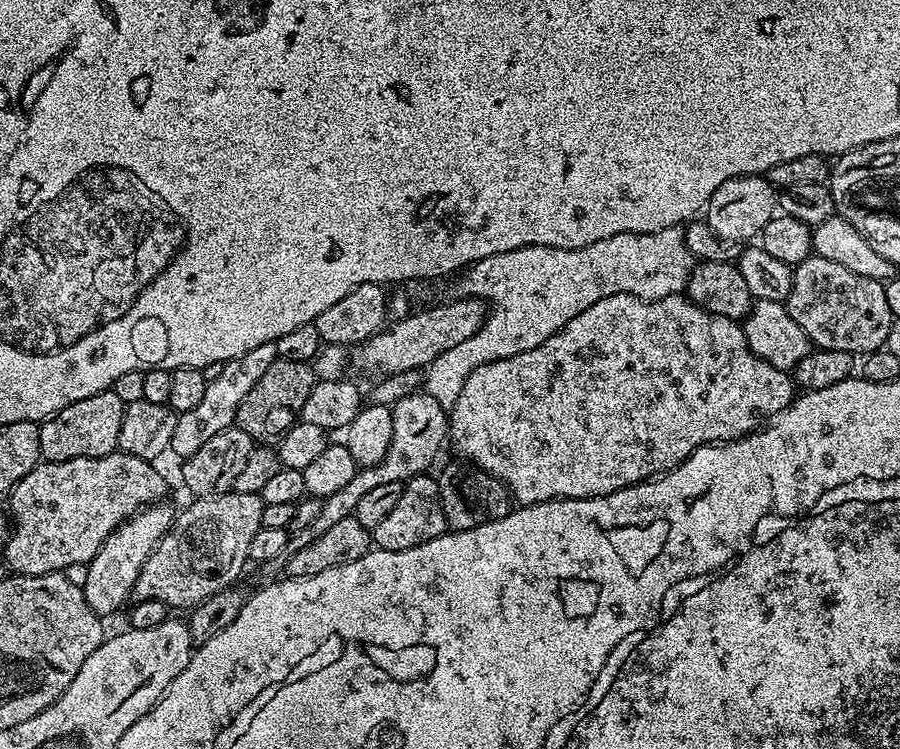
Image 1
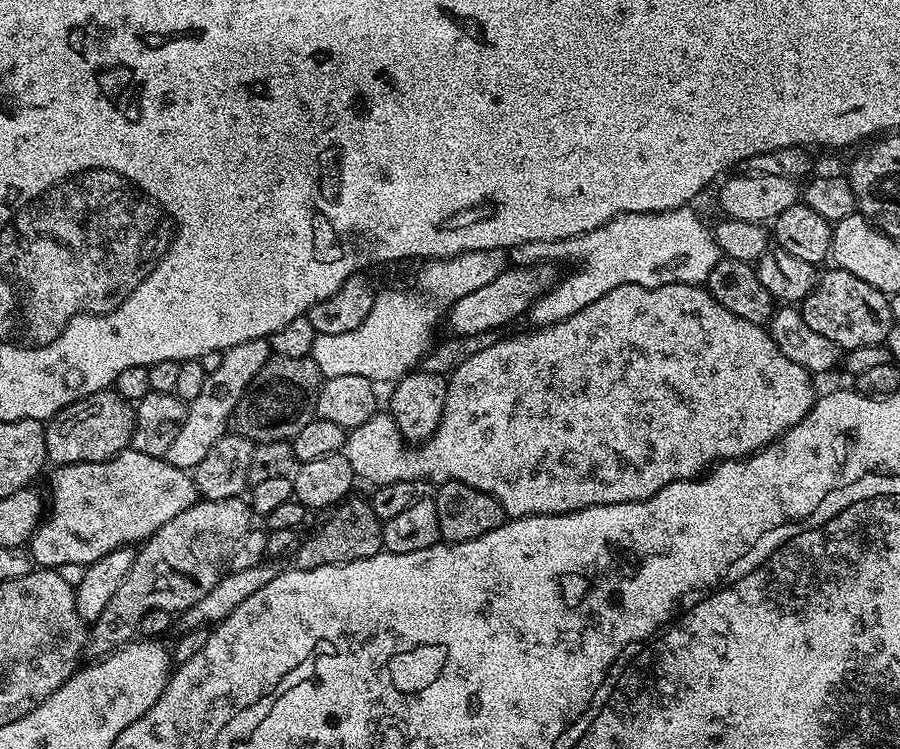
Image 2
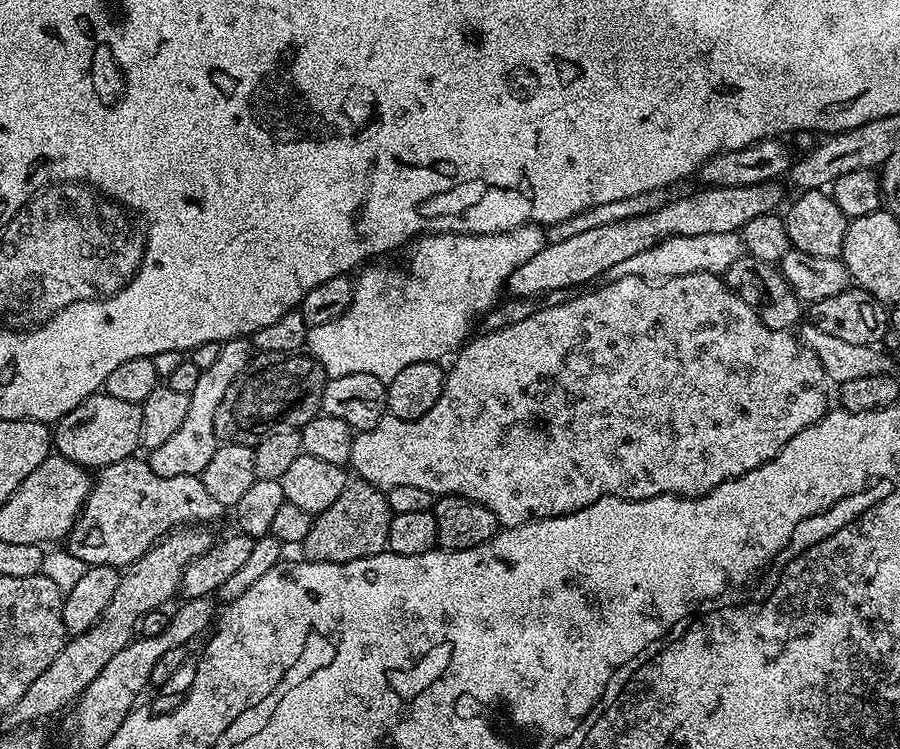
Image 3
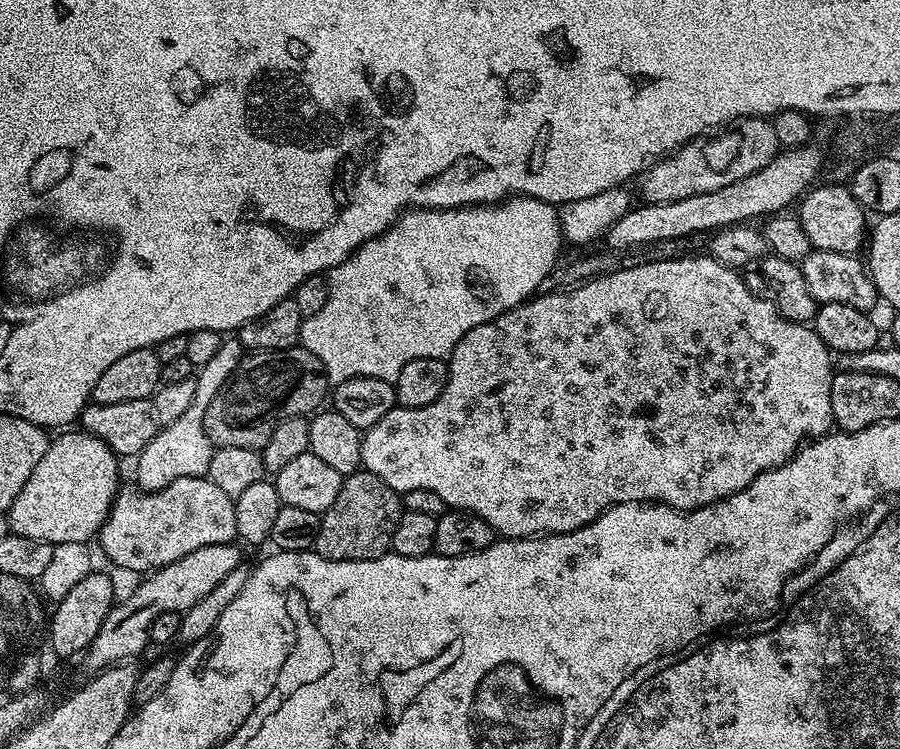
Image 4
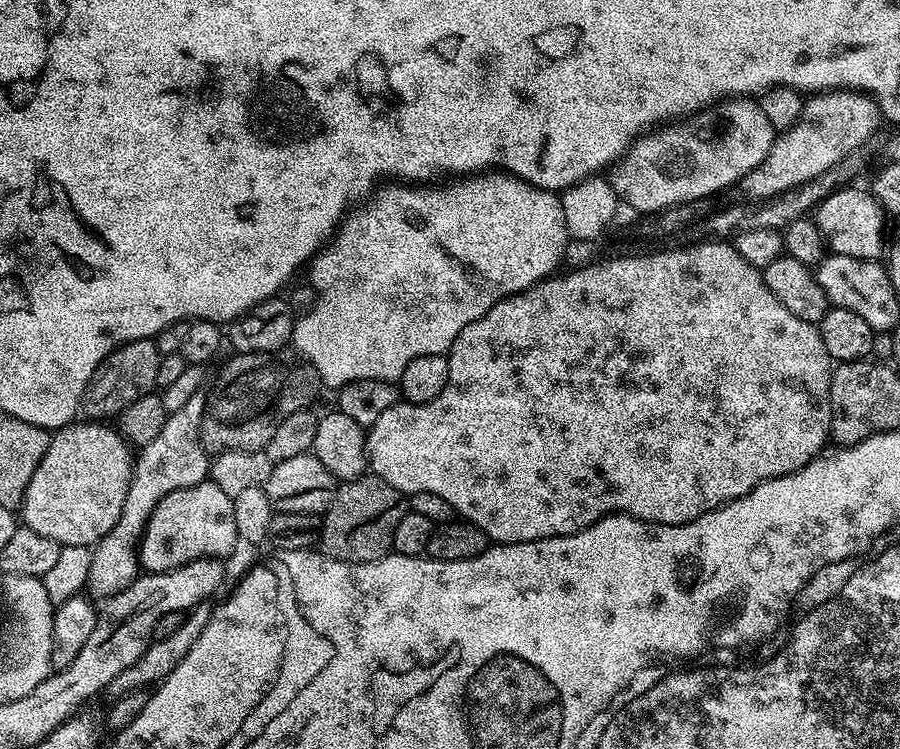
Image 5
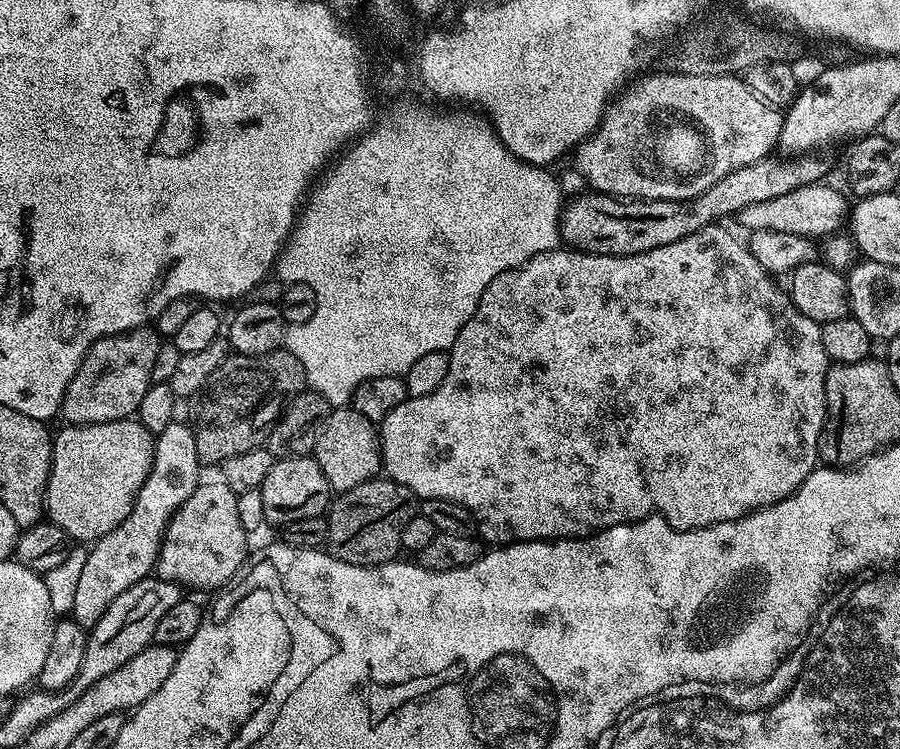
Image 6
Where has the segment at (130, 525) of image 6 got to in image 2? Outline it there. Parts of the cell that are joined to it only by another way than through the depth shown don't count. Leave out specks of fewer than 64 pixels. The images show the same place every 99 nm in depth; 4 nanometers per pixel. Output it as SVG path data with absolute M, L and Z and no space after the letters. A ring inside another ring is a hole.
M265 338L238 342L238 346L230 346L223 353L221 364L208 374L198 398L187 401L188 413L182 422L182 430L178 430L166 457L170 466L191 470L198 466L198 462L202 462L202 458L206 458L210 446L214 446L214 442L218 442L218 438L229 431L232 408L238 406L242 394L250 386L250 382L254 382L254 374L258 374L258 370L262 370L262 366L266 366L266 362L274 354L271 343Z

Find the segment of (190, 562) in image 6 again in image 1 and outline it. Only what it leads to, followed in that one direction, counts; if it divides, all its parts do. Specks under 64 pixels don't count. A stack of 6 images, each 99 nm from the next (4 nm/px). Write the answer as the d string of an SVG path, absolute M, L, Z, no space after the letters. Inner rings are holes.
M119 450L98 458L70 458L66 462L41 462L37 464L34 470L30 470L30 474L26 474L26 478L22 478L22 482L18 482L18 486L14 486L11 496L6 501L7 507L12 507L12 512L10 511L8 543L3 545L2 556L3 559L7 560L9 569L21 576L37 576L47 572L63 572L66 566L74 566L75 564L88 565L94 558L94 554L98 554L102 542L106 542L106 538L110 538L110 534L117 526L126 522L129 516L139 512L140 509L165 499L164 480L156 473L156 467L157 465L151 460L134 458L134 454L126 454Z

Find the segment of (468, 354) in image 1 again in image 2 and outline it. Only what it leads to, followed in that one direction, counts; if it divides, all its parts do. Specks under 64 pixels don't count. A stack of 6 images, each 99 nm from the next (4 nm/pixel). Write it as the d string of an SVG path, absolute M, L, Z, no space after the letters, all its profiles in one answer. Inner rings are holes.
M685 206L669 212L631 212L614 218L609 224L603 224L598 230L590 230L581 236L569 240L535 240L520 244L511 249L510 260L513 265L543 264L545 262L561 262L560 260L577 260L580 265L568 277L557 279L556 285L544 296L539 296L530 309L532 324L543 326L557 324L559 320L570 318L570 314L578 314L590 302L598 302L602 294L610 294L618 286L633 284L657 288L671 284L699 284L707 281L710 270L718 266L722 253L718 242L712 237L712 228L704 225L696 217L695 207Z

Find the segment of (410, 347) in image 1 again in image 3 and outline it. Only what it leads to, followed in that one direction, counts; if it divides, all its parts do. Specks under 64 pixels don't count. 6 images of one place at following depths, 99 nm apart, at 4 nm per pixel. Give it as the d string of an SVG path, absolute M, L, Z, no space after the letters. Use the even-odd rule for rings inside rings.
M776 182L747 186L739 184L733 188L700 186L697 192L680 196L669 204L668 201L661 203L660 207L641 216L610 222L606 226L594 226L590 230L582 230L582 234L574 234L574 238L545 243L544 248L534 254L534 258L524 262L522 266L518 266L518 270L514 270L514 274L510 274L507 291L515 297L543 295L544 292L566 287L579 289L599 281L603 272L611 273L615 264L635 260L638 254L642 254L642 250L648 250L658 241L671 236L739 232L742 226L746 226L746 222L750 222L750 218L758 218L758 214L776 212L779 209L780 186Z

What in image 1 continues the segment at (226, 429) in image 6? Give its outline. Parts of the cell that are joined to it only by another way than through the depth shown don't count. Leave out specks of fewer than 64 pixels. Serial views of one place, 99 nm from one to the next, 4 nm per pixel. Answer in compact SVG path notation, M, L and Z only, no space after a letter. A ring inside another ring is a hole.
M278 358L274 362L274 366L269 366L266 370L266 374L262 374L262 378L259 382L254 382L250 394L246 394L246 398L242 398L242 406L238 406L235 427L246 430L246 434L250 434L253 441L275 441L284 435L286 429L292 427L293 424L300 420L302 406L306 406L306 397L310 394L310 390L314 390L317 379L316 369L311 363L286 362Z

